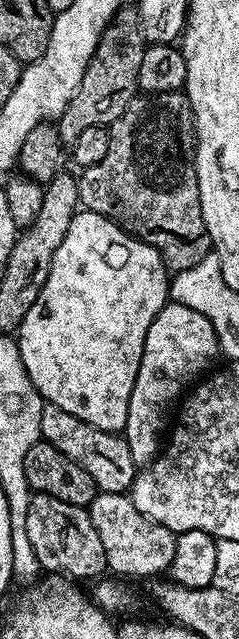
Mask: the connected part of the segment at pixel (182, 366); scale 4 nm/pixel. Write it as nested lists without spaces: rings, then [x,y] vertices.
[[[167,301],[160,313],[156,313],[144,337],[140,373],[136,373],[136,385],[132,385],[132,397],[128,401],[124,438],[134,464],[145,465],[158,456],[176,404],[191,384],[201,380],[215,366],[214,358],[219,355],[216,329],[212,329],[212,321],[208,321],[204,313],[196,313],[196,309],[173,301]]]

